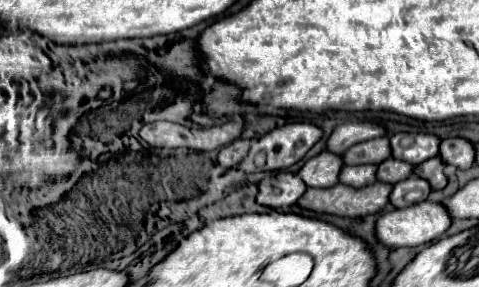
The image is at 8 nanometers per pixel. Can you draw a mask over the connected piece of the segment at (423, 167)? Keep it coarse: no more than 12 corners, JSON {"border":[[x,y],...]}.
{"border":[[440,157],[414,167],[414,173],[442,189],[448,183]]}

